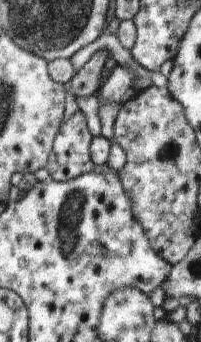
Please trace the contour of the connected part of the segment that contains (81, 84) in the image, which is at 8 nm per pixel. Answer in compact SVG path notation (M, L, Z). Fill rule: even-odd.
M98 51L91 60L88 60L76 71L70 81L71 89L69 89L75 98L88 98L99 94L101 85L106 77L105 63L108 56L109 53L107 51Z

